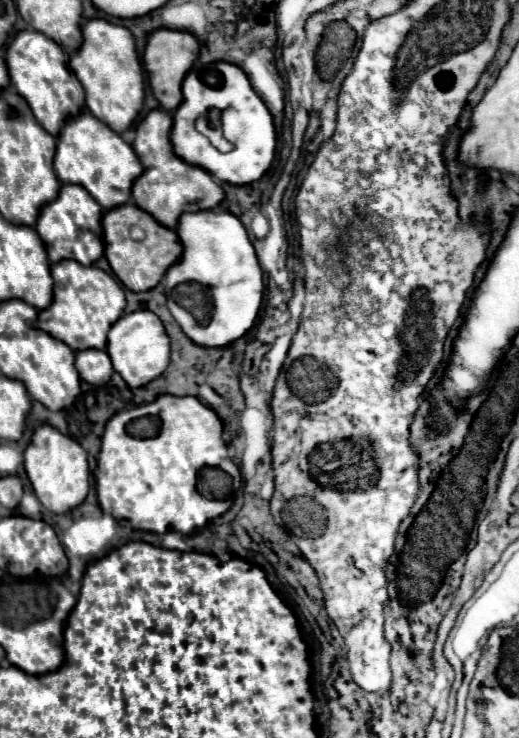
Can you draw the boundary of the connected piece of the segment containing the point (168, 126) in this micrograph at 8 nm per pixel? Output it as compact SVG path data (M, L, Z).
M152 110L138 124L134 152L138 154L144 166L144 174L134 182L132 198L136 200L138 208L154 216L162 226L174 230L178 226L180 214L216 208L224 200L224 190L204 168L190 166L182 158L174 156L170 144L170 130L172 130L172 116L164 110Z

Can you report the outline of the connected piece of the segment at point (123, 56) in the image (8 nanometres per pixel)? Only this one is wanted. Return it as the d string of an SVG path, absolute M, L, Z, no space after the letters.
M102 18L88 20L82 28L84 44L70 56L70 68L86 92L86 108L104 124L122 134L138 118L144 106L144 74L136 52L134 36L128 28Z

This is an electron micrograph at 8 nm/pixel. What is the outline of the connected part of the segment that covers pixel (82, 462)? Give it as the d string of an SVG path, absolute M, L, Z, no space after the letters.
M48 424L40 426L34 432L32 442L24 452L24 466L38 500L52 514L66 514L78 504L82 504L84 498L88 496L90 490L88 452L74 438L60 434Z

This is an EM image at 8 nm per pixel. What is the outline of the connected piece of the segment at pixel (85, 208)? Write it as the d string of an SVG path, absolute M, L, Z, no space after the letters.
M64 184L54 202L46 204L36 222L36 232L46 244L50 262L58 260L78 260L80 264L92 266L104 254L104 234L102 234L102 208L100 204L76 184Z

